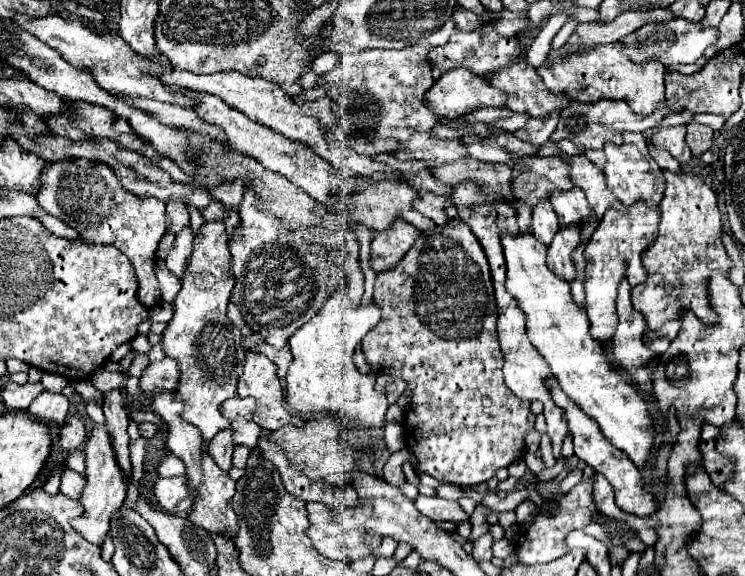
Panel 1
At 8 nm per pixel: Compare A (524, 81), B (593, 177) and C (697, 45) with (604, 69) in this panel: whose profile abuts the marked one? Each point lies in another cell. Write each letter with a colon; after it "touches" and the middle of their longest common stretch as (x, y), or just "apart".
A: touches (548, 88)
B: apart
C: touches (640, 63)

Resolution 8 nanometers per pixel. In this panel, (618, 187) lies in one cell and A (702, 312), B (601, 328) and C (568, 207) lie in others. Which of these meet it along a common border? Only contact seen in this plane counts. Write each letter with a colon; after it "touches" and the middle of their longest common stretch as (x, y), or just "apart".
A: touches (664, 188)
B: touches (642, 203)
C: apart

